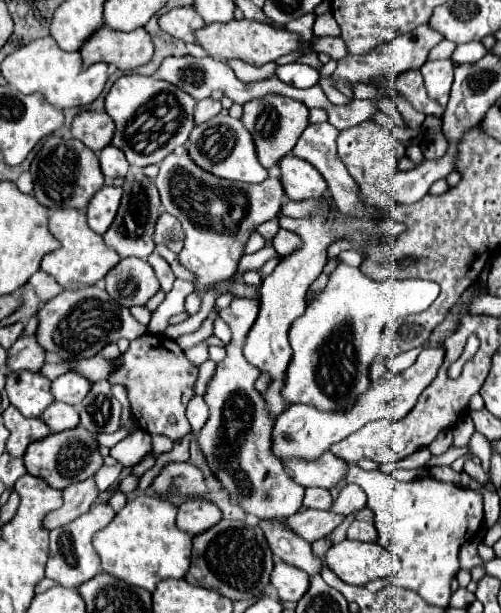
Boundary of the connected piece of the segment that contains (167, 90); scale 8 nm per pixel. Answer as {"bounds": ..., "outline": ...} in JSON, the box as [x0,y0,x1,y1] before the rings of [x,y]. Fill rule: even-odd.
{"bounds":[105,75,195,167],"outline":[[[143,75],[119,77],[105,97],[105,111],[115,121],[115,135],[111,143],[125,153],[131,165],[137,167],[161,163],[169,151],[185,145],[191,127],[195,125],[193,109],[195,99],[191,95],[165,81]]]}

